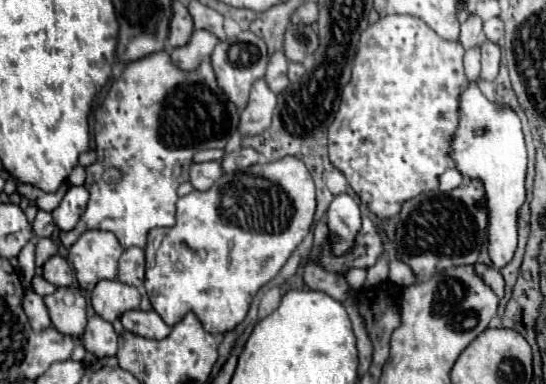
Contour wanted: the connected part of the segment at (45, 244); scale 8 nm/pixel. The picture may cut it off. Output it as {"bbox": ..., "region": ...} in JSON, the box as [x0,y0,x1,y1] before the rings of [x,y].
{"bbox":[35,238,57,266],"region":[[[39,238],[37,240],[37,250],[35,250],[35,258],[37,258],[35,264],[37,266],[43,266],[43,262],[49,260],[51,256],[55,256],[55,254],[57,254],[57,246],[51,238]]]}

